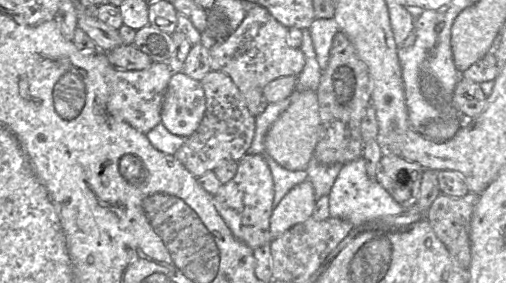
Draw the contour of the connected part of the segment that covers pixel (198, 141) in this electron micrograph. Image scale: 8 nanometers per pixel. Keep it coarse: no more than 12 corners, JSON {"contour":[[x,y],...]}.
{"contour":[[224,72],[200,80],[206,110],[175,152],[196,178],[238,162],[256,117]]}

